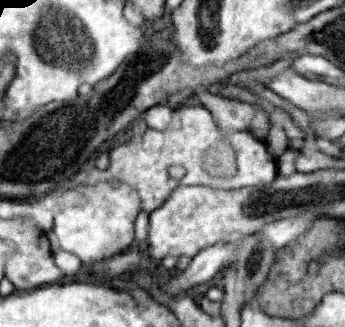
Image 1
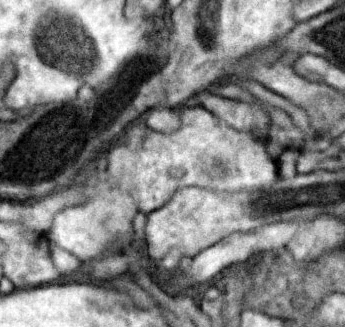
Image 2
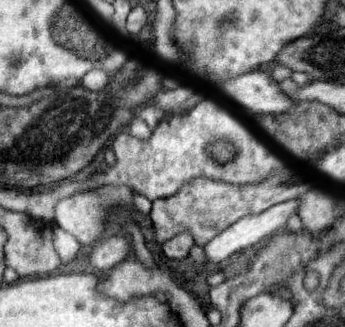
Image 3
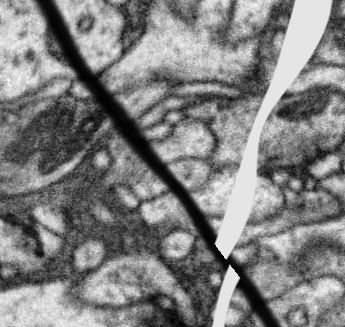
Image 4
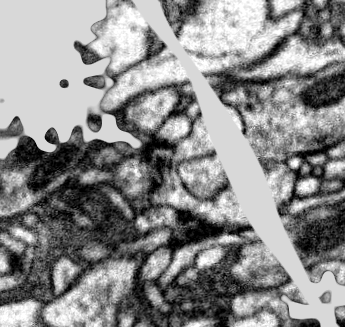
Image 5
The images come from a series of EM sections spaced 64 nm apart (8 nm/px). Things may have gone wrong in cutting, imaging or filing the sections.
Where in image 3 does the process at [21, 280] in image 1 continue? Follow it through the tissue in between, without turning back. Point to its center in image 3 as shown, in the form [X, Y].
[29, 250]

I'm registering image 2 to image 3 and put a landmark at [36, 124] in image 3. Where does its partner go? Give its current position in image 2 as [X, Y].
[27, 139]

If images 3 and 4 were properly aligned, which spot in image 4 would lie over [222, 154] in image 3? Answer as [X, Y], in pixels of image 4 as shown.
[187, 176]

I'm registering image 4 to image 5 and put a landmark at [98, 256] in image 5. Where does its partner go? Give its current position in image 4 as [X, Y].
[110, 236]

